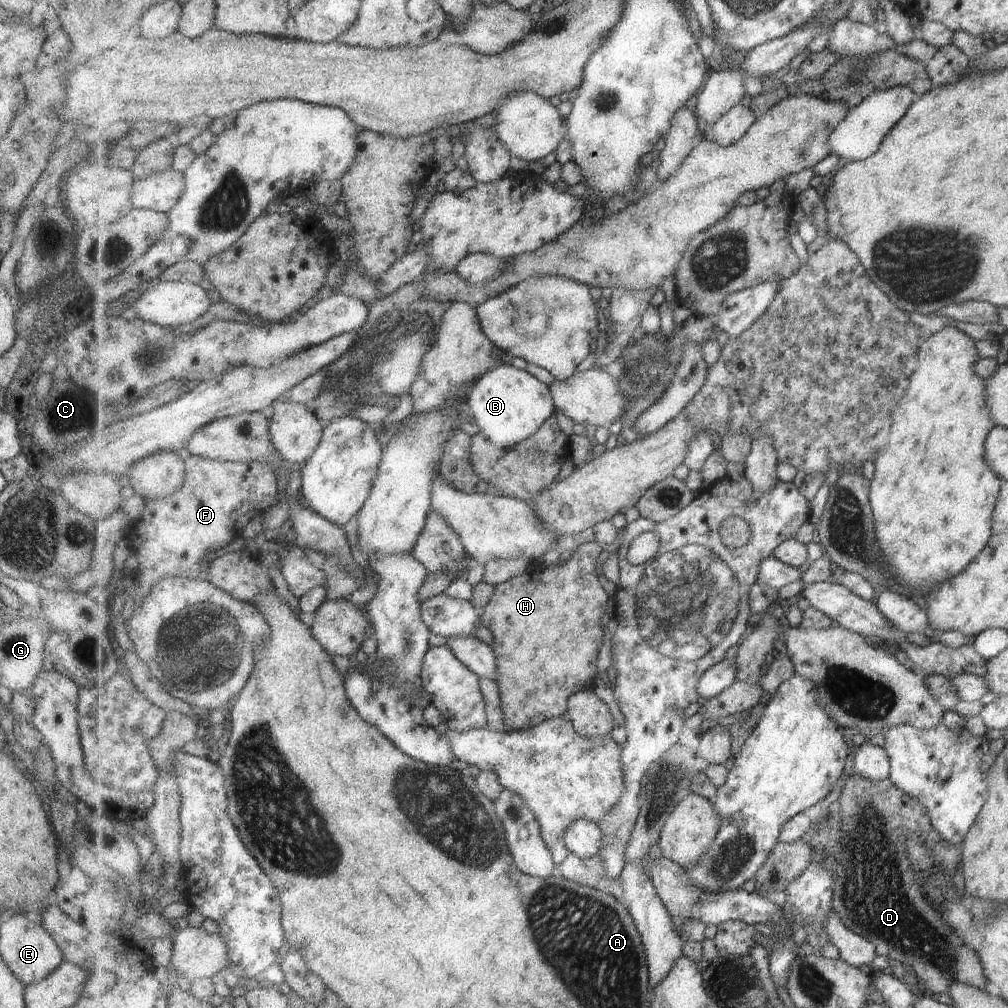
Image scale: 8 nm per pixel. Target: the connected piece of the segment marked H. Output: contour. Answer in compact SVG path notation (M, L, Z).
M594 540L591 543L585 543L574 550L575 552L573 553L573 556L562 566L557 566L557 568L554 566L545 568L543 566L533 565L532 569L525 574L515 577L510 581L498 584L496 586L495 594L493 595L493 598L491 598L491 602L483 608L482 622L485 627L492 631L492 643L490 647L493 649L497 659L497 687L500 690L502 698L502 713L505 722L513 731L530 729L549 719L567 717L568 700L571 698L572 694L591 689L593 687L595 676L599 676L596 664L597 656L599 656L599 652L601 652L601 644L603 644L603 626L601 626L601 618L603 618L606 613L612 613L612 610L607 605L610 604L609 600L611 600L611 596L609 596L607 590L601 586L601 582L599 582L599 578L597 578L599 570L594 568L595 562L597 562L597 558L599 558L603 546L604 544L597 542L597 540Z

